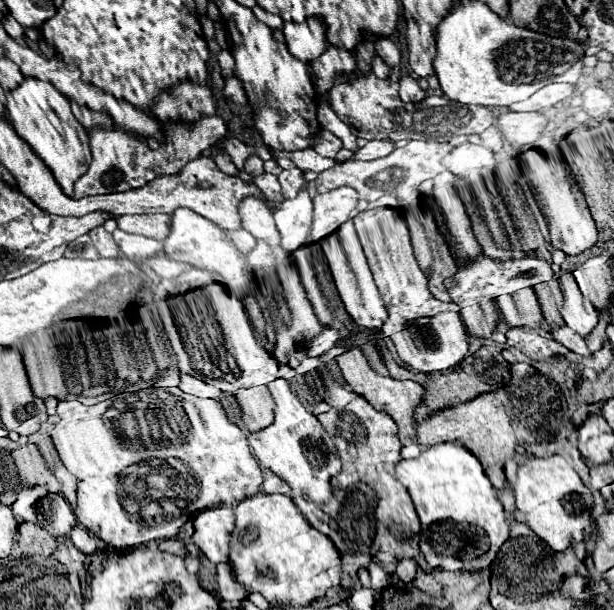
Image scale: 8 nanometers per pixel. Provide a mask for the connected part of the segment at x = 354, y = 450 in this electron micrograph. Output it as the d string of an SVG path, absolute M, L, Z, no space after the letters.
M355 396L351 402L345 398L329 400L331 410L327 414L319 414L319 422L335 438L335 446L339 450L343 470L335 478L333 488L347 488L351 480L369 484L377 494L377 542L373 542L373 552L387 550L397 560L415 558L417 564L425 564L425 558L419 550L419 530L421 522L411 502L407 488L395 476L395 464L401 460L401 442L397 436L397 424L387 412L377 412L363 396Z

